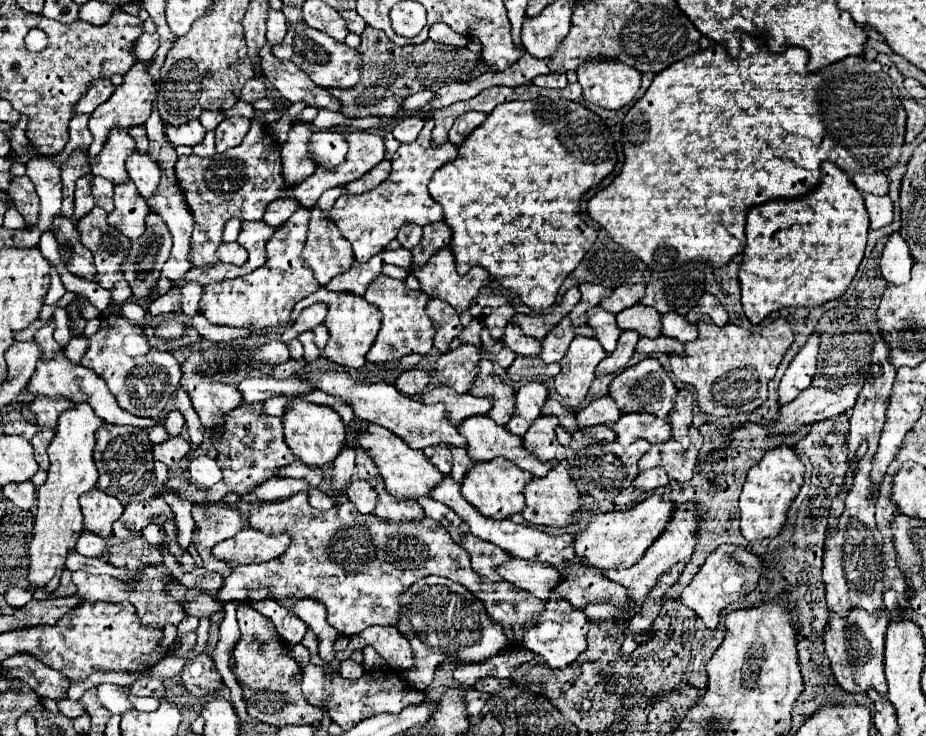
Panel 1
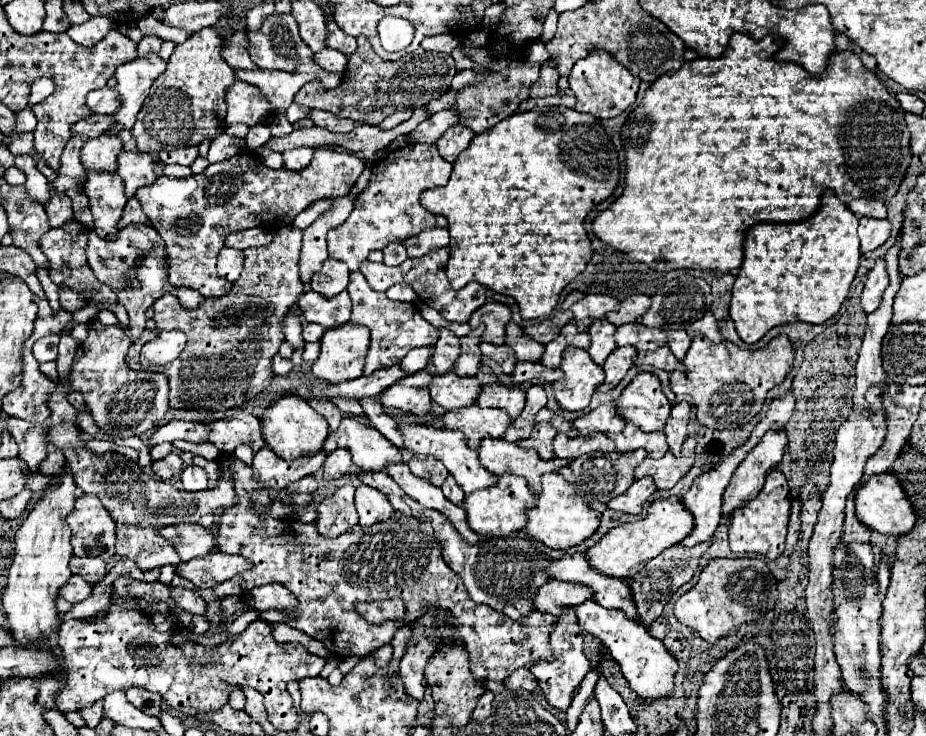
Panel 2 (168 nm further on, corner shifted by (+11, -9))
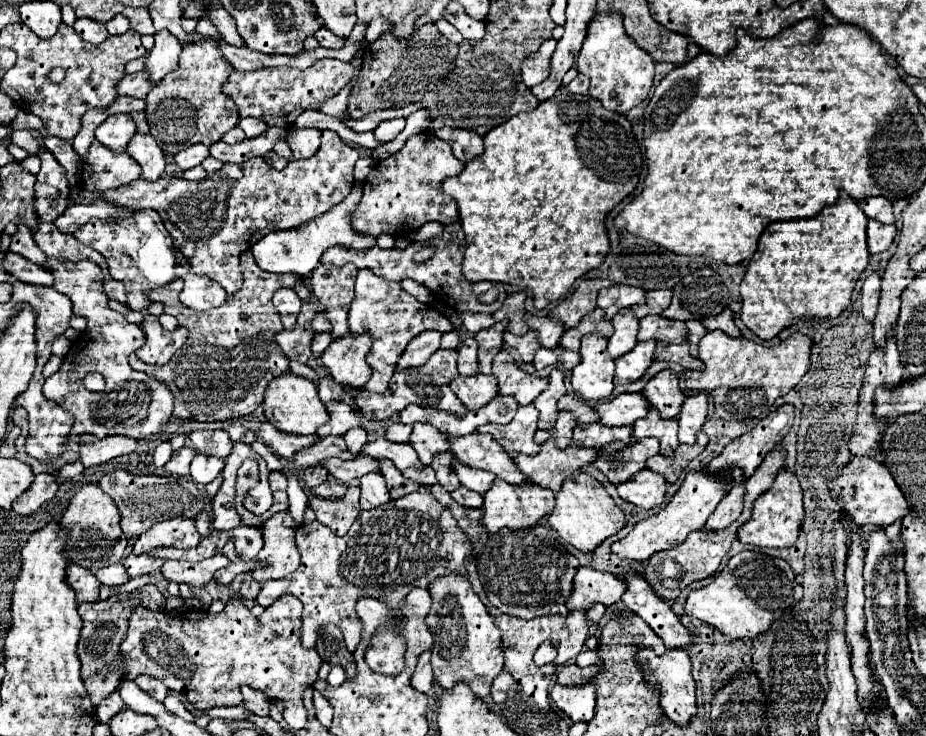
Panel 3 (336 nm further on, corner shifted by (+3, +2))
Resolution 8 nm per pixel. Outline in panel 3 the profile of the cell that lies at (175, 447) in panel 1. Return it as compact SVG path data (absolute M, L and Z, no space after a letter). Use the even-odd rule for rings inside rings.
M183 446L181 450L173 452L171 460L165 464L165 470L173 476L189 476L189 464L195 456L195 450L189 446Z

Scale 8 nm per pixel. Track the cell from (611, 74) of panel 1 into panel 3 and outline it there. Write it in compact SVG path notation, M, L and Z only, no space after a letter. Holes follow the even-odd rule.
M593 14L589 20L587 38L577 58L577 70L591 78L589 94L607 110L625 114L641 104L653 86L653 64L653 58L649 58L649 54L645 54L645 50L641 50L625 34L621 14Z

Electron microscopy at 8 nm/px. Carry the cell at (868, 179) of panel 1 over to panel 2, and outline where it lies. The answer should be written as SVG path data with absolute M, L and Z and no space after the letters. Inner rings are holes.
M857 199L849 203L849 209L857 215L857 217L875 217L875 219L883 219L887 215L883 201L875 201L875 199Z

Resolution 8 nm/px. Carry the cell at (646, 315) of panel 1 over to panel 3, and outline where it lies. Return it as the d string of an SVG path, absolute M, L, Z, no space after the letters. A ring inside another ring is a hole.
M645 316L641 318L641 328L637 338L681 344L687 340L687 326L681 320L667 320L663 316Z

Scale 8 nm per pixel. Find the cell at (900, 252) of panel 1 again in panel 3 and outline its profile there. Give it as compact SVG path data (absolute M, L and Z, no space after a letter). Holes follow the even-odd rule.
M879 272L871 274L863 282L863 288L861 288L861 312L863 312L863 318L867 322L873 322L873 318L875 318L877 304L879 304L879 288L881 288Z

